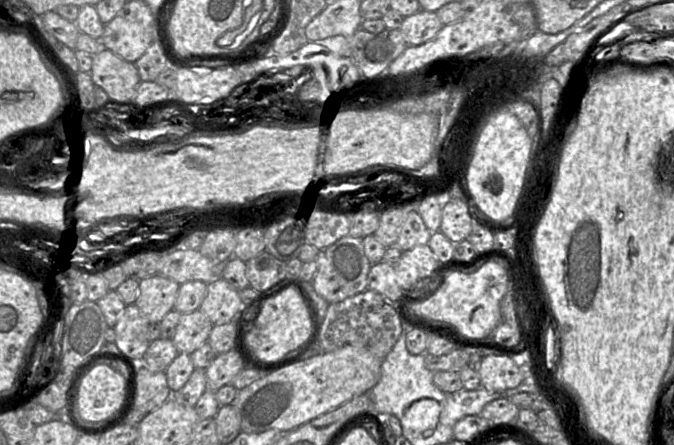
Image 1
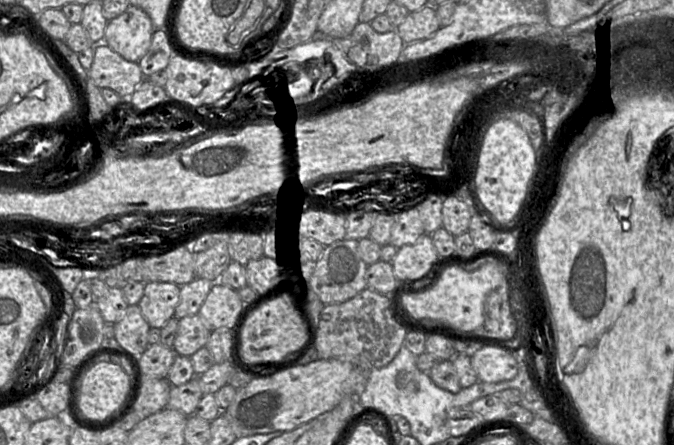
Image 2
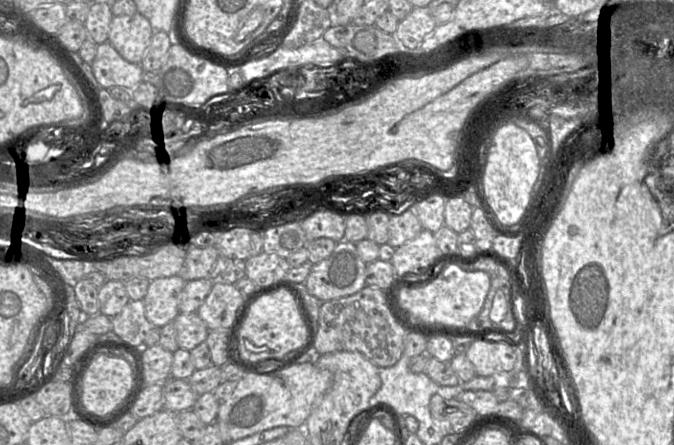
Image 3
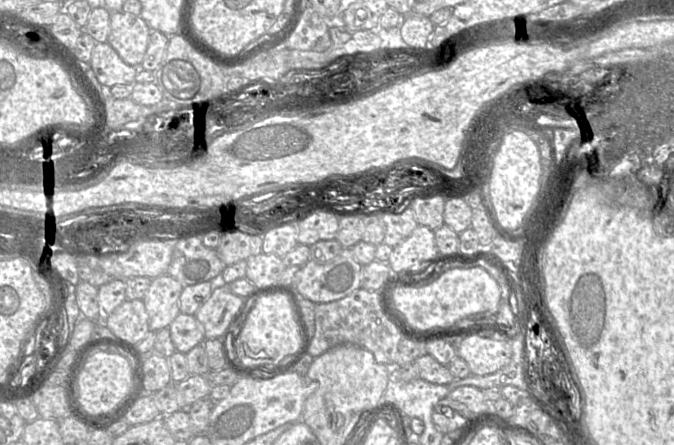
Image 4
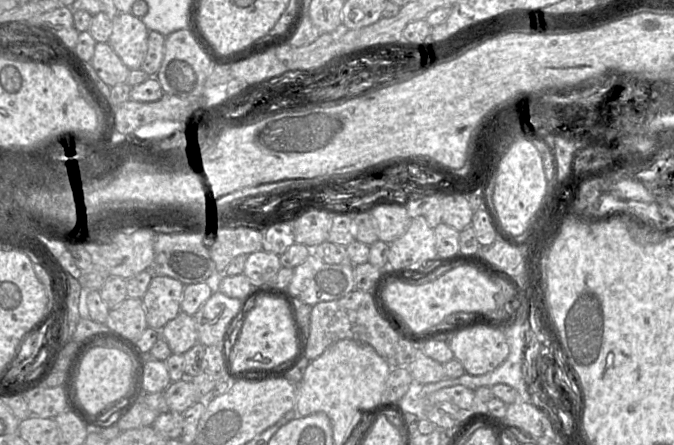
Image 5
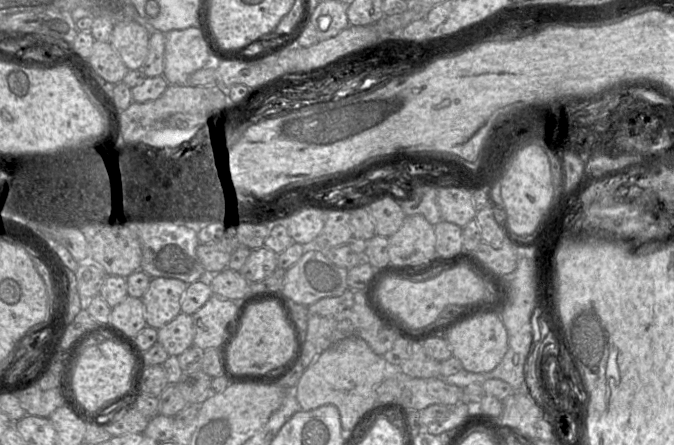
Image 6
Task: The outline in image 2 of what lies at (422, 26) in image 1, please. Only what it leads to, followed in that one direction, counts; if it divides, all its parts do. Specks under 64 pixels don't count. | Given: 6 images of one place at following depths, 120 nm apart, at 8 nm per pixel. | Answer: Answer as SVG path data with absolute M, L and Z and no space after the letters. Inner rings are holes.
M427 4L417 11L409 12L404 21L393 29L396 29L404 44L407 44L431 37L440 27L436 8Z

